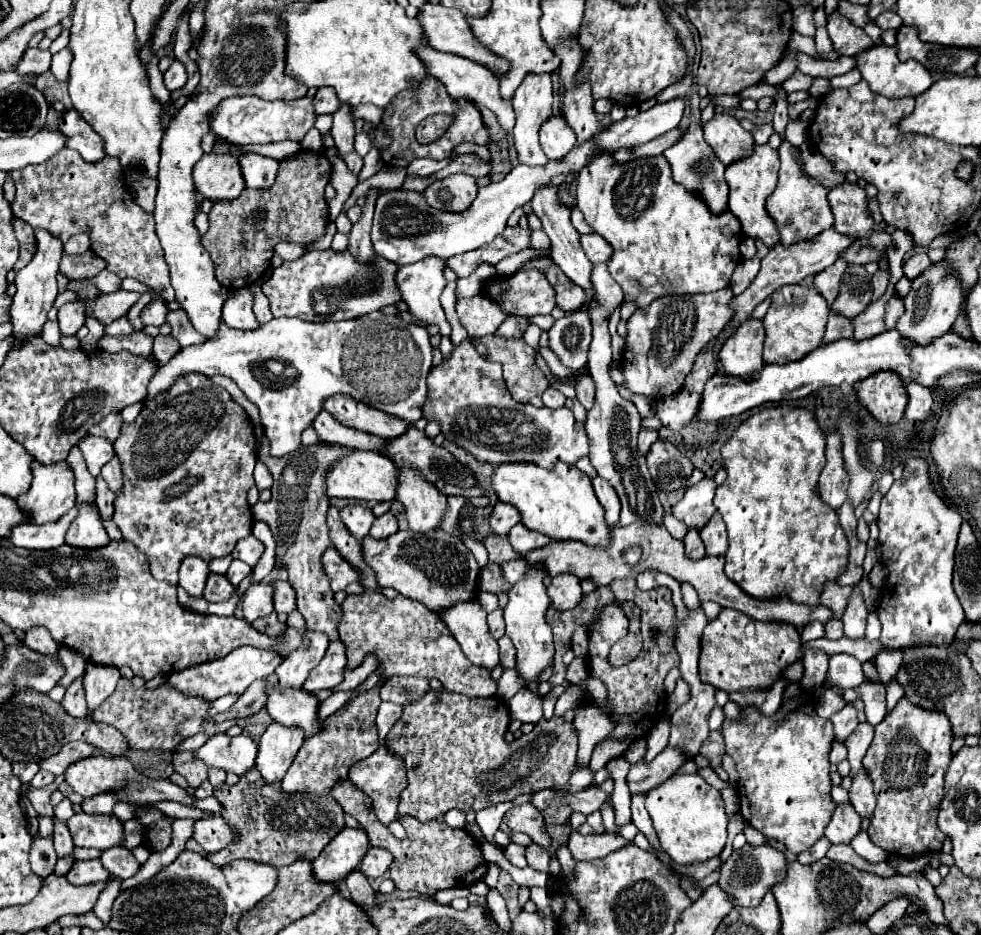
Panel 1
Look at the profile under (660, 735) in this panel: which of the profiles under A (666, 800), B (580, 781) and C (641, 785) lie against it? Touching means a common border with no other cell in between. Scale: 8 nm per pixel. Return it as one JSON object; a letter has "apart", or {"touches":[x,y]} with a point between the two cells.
{"A":"apart","B":"apart","C":{"touches":[656,756]}}

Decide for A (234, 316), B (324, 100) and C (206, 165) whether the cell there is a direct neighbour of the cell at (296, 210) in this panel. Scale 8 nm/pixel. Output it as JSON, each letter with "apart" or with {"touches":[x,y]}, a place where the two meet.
{"A":{"touches":[239,288]},"B":"apart","C":{"touches":[230,199]}}

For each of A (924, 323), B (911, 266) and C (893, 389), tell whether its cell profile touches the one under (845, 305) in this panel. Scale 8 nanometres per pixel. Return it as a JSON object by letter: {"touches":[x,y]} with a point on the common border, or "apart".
{"A":"apart","B":"apart","C":"apart"}

